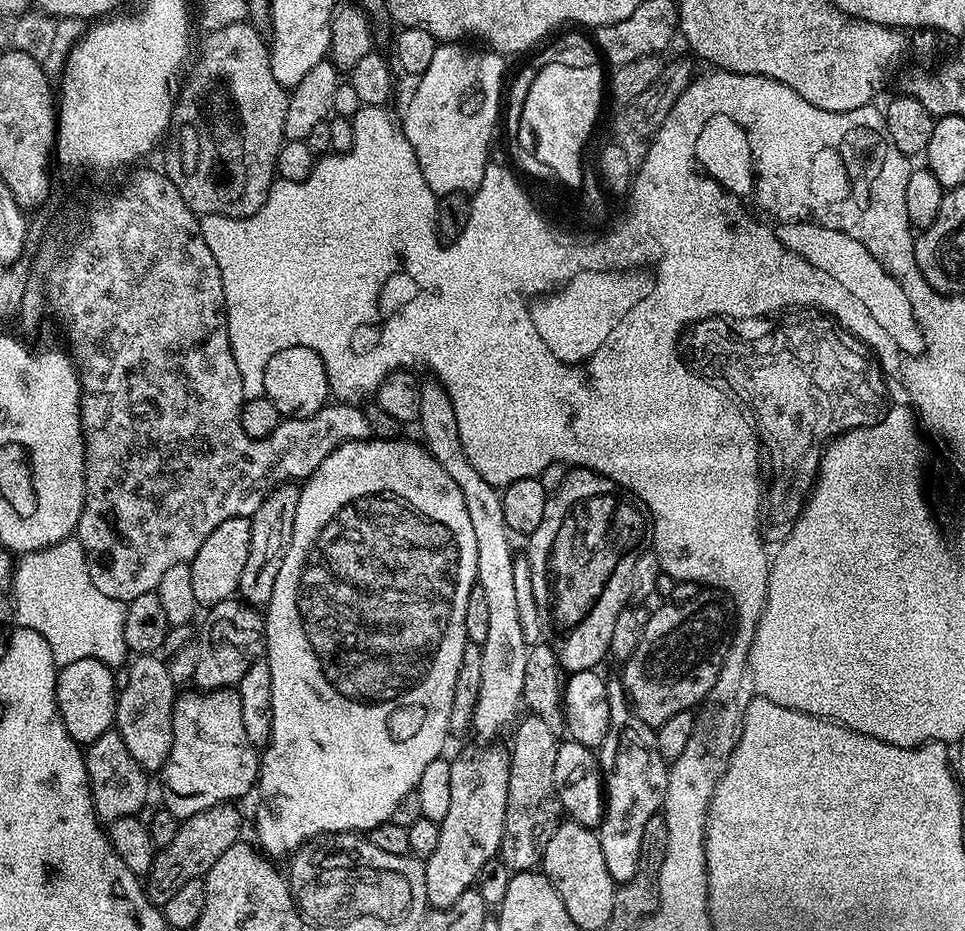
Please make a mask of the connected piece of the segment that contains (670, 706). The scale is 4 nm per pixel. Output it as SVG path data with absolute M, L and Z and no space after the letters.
M700 598L666 602L657 612L653 611L636 653L623 665L627 699L650 725L660 726L679 711L695 709L708 699L714 682L718 682L724 660L732 649L734 616L720 604L703 602Z

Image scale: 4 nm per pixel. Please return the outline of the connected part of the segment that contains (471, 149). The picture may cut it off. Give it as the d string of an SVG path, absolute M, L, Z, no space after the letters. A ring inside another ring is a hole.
M444 42L436 47L429 68L415 81L416 89L408 100L408 109L402 119L404 136L412 147L414 163L420 167L422 178L437 197L455 192L475 193L490 163L488 143L492 140L496 119L500 120L502 116L502 89L506 84L505 57L491 50L471 52L464 46L460 42Z

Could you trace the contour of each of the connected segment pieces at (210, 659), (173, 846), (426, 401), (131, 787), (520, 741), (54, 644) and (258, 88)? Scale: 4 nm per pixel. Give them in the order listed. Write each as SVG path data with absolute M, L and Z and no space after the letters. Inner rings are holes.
M239 599L223 600L218 602L213 608L207 609L203 613L198 624L198 631L194 636L194 647L196 650L196 665L191 683L200 690L211 690L213 688L230 688L239 685L242 674L253 662L261 659L265 651L264 646L264 616L259 607L245 604Z
M232 802L215 804L177 823L170 846L157 851L146 873L146 891L153 904L163 905L168 894L182 886L182 882L201 879L210 866L214 866L214 862L218 862L218 858L222 858L222 854L241 839L240 812L236 807Z
M426 382L420 384L420 418L418 429L424 437L422 443L428 449L428 453L442 466L442 470L454 482L454 486L462 492L462 502L466 504L466 514L470 514L470 523L474 526L474 542L477 543L478 566L476 567L476 578L482 594L486 598L486 634L483 644L480 647L480 682L475 685L476 705L472 708L472 728L481 736L481 741L490 742L504 727L511 725L517 719L522 708L522 697L524 695L524 678L526 676L526 654L529 645L524 643L522 638L522 625L518 623L518 601L514 598L514 566L512 559L514 550L510 539L510 533L506 526L506 518L502 514L501 493L474 466L470 466L470 458L462 450L462 444L458 438L458 426L454 418L454 408L448 395L444 393L439 383Z
M114 730L102 734L94 743L87 745L84 765L88 771L88 785L92 791L92 805L96 819L111 822L118 818L137 815L148 796L149 773L130 758L130 750Z
M531 714L525 717L521 717L513 727L515 730L509 749L507 806L503 820L503 838L500 839L498 851L499 859L502 858L514 872L529 871L537 865L541 838L557 823L562 812L552 781L558 745L555 729L543 722L542 718Z
M75 538L25 552L15 561L12 607L19 627L34 630L46 638L58 666L94 658L116 670L129 659L122 634L125 601L106 598L106 594L94 586L86 566L86 554Z
M237 22L225 28L209 31L208 34L204 45L200 48L200 61L196 65L194 65L195 63L191 65L192 73L189 74L184 89L181 92L179 89L178 95L175 97L172 106L172 126L166 137L168 149L164 152L162 171L164 175L172 179L174 186L178 186L178 194L182 194L186 206L190 206L190 210L200 216L235 216L237 218L253 216L266 202L268 191L272 188L274 177L277 175L276 159L281 145L285 142L284 123L286 122L289 93L274 78L268 58L269 45L266 43L265 37L263 40L260 37L263 35L251 23Z

